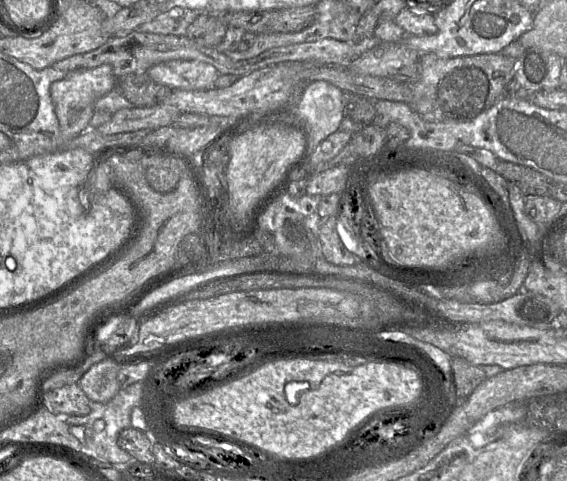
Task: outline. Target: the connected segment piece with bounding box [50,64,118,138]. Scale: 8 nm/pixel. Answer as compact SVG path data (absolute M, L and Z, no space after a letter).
M102 64L94 68L69 71L63 79L54 81L50 85L50 96L64 138L74 138L88 129L95 101L114 89L117 81L118 78L114 75L112 67Z

